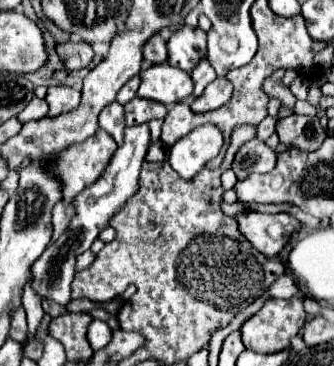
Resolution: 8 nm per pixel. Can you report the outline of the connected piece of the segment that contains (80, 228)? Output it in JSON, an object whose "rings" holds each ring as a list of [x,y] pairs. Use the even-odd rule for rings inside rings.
{"rings":[[[148,124],[128,126],[124,130],[124,144],[112,156],[106,172],[100,176],[98,182],[94,182],[90,188],[86,188],[74,202],[76,216],[70,222],[70,228],[54,244],[50,244],[46,248],[46,252],[32,264],[32,274],[34,274],[32,286],[42,298],[50,298],[58,304],[66,304],[70,300],[70,282],[76,272],[74,270],[76,256],[90,248],[90,244],[100,234],[100,230],[108,226],[110,216],[114,216],[114,212],[118,212],[118,208],[122,208],[122,204],[138,190],[138,174],[140,174],[140,166],[146,158],[148,146],[150,146]]]}

